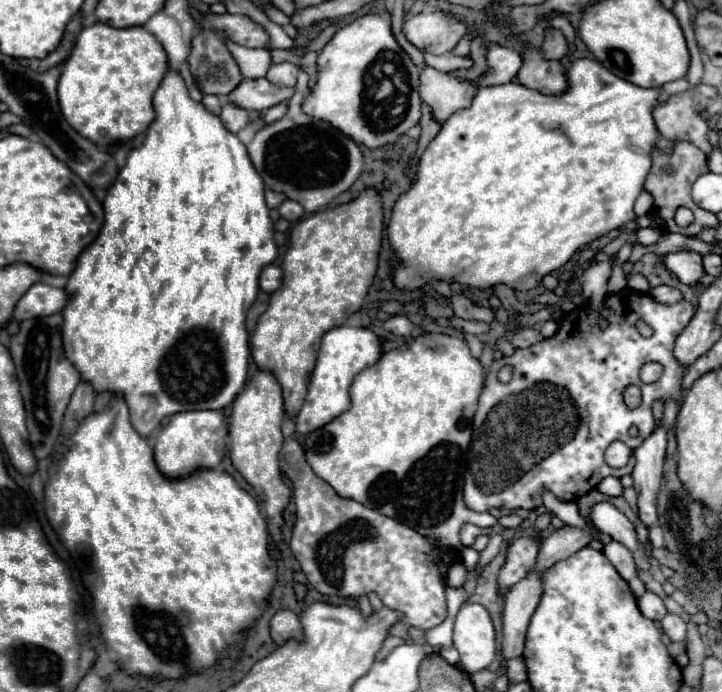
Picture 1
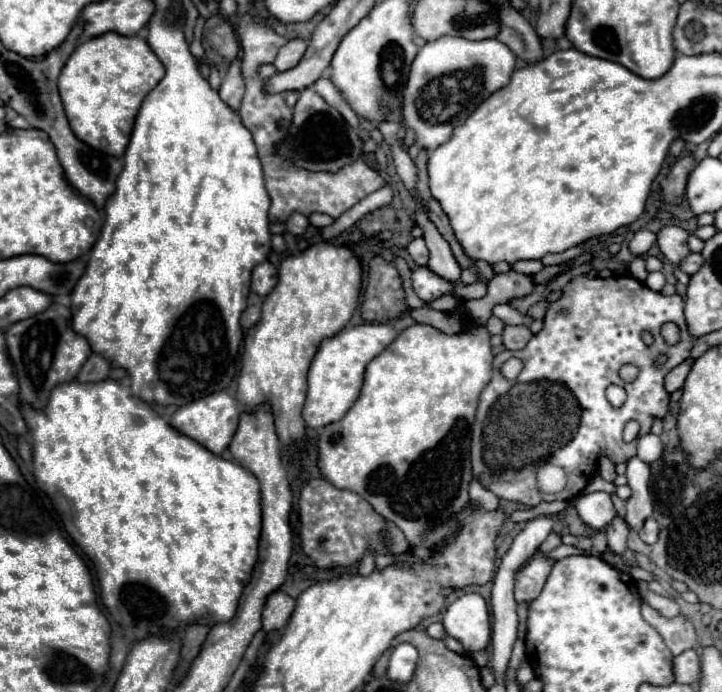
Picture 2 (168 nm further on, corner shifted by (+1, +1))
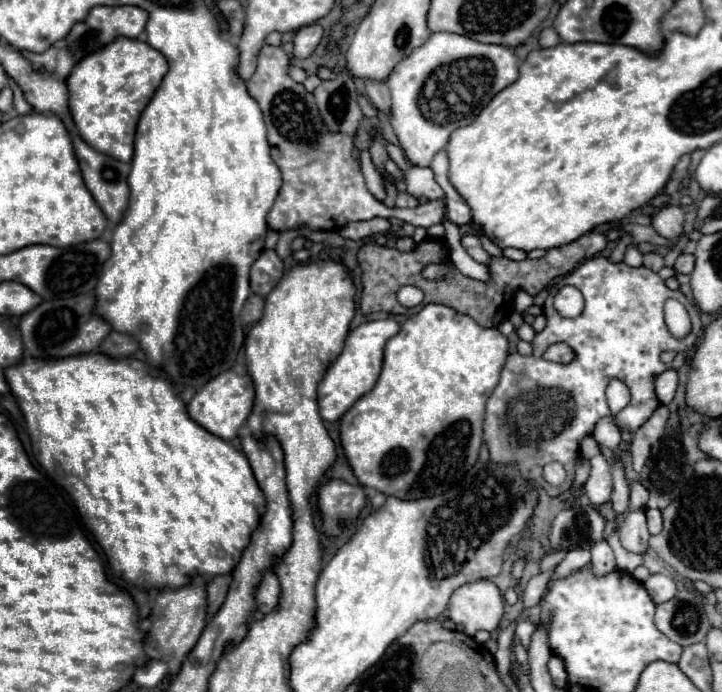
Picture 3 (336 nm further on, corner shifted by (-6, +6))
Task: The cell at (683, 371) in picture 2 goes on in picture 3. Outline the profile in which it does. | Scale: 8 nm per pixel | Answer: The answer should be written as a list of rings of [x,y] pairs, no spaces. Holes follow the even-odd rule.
[[[667,370],[655,378],[655,394],[661,404],[669,404],[677,390],[677,372]]]

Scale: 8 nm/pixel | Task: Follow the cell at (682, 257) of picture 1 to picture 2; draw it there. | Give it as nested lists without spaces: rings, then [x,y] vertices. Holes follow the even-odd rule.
[[[666,225],[658,231],[658,245],[666,261],[670,261],[674,267],[678,267],[690,253],[688,247],[688,231],[676,225]]]

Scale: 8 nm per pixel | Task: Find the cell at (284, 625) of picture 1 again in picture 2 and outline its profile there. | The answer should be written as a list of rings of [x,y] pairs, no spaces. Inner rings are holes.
[[[274,591],[268,601],[266,601],[266,607],[264,607],[264,613],[262,613],[262,629],[266,633],[272,633],[272,631],[280,631],[290,615],[294,613],[294,599],[288,597],[286,593],[282,591]]]

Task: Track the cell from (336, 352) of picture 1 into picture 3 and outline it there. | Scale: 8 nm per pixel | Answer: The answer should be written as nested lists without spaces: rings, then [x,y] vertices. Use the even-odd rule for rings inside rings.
[[[379,318],[379,320],[365,322],[349,332],[343,352],[329,366],[329,370],[317,390],[317,402],[319,402],[319,410],[321,410],[323,420],[329,420],[329,422],[339,420],[363,394],[367,394],[375,386],[375,382],[381,374],[381,366],[383,366],[385,342],[389,338],[393,338],[399,328],[401,326],[395,320]]]

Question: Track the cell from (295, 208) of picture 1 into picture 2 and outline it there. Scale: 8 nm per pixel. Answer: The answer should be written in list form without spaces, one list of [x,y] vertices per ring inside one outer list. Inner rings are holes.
[[[292,213],[286,221],[286,231],[294,233],[294,235],[302,235],[308,227],[308,219],[302,213]]]

